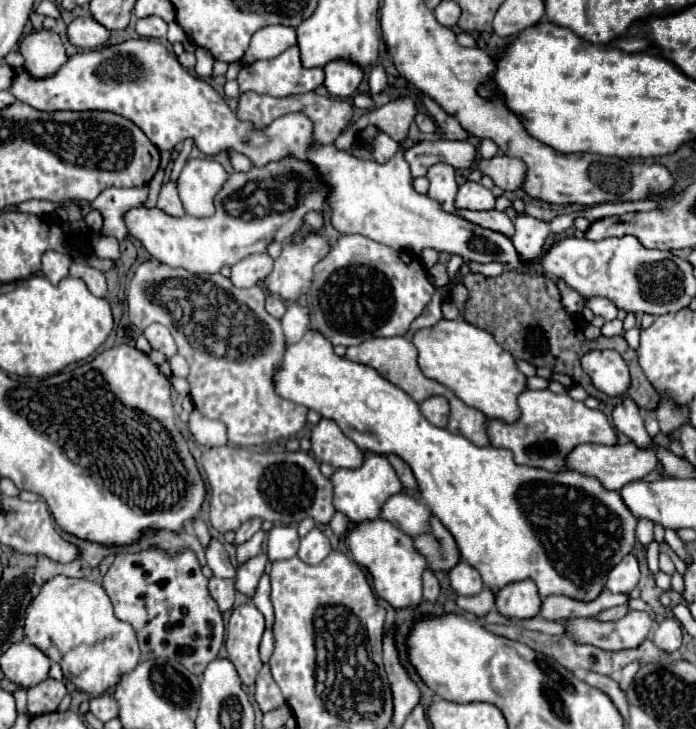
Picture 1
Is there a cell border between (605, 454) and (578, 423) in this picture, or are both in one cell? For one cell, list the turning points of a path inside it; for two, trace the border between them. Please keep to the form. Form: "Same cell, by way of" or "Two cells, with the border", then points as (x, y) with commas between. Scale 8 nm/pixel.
Two cells, with the border (564, 470), (565, 457), (577, 445), (585, 443), (594, 443), (601, 445), (618, 444)

